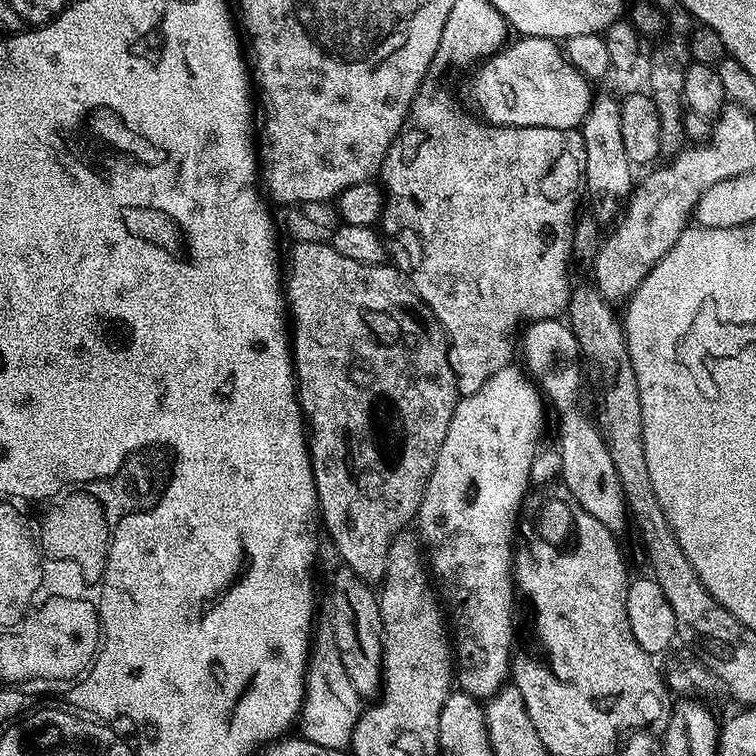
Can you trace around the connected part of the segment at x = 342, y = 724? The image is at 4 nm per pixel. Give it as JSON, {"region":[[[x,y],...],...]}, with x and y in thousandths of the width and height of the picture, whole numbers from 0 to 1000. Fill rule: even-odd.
{"region":[[[429,828],[417,840],[415,853],[410,860],[407,886],[402,903],[402,935],[394,948],[394,963],[398,963],[401,978],[433,989],[459,991],[466,981],[471,956],[476,952],[479,923],[463,907],[452,881],[450,861],[442,849],[438,831]]]}

